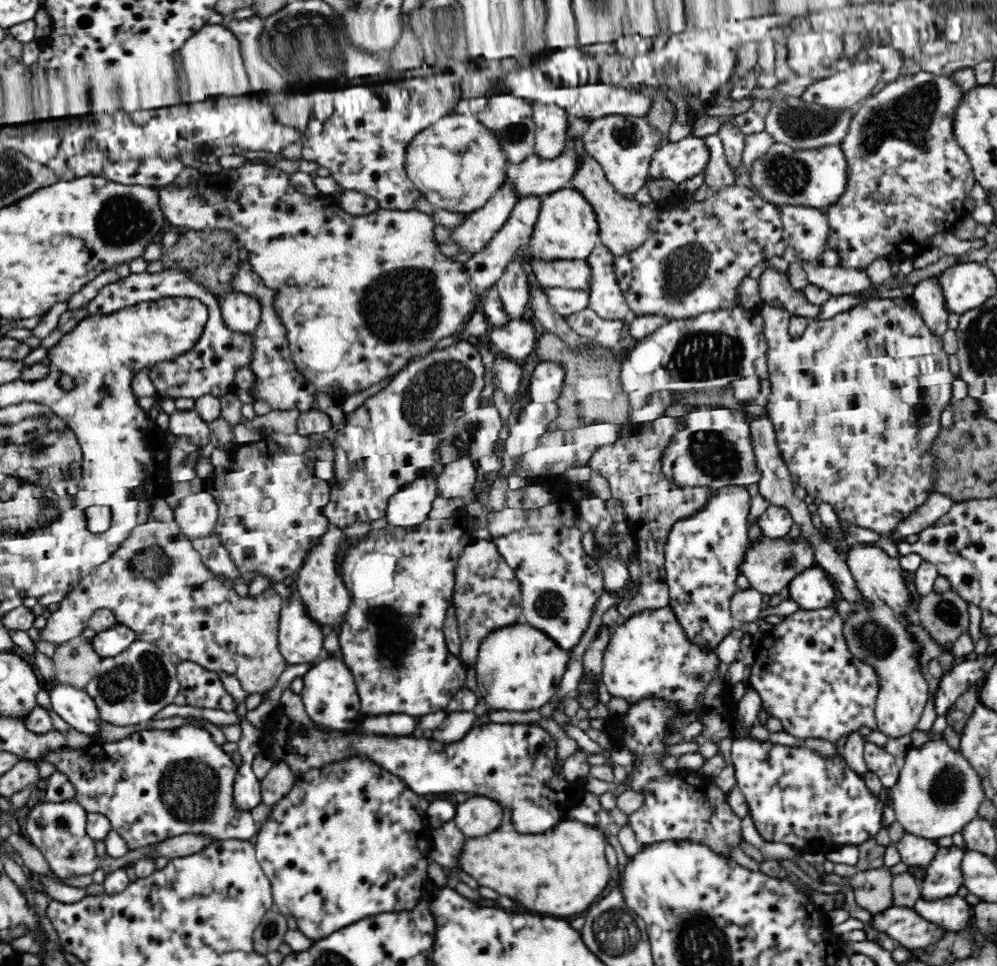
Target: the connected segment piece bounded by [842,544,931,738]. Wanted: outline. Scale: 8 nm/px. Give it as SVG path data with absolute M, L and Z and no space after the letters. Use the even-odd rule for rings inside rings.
M853 544L844 558L850 569L856 589L861 593L858 602L850 602L855 606L849 615L844 615L842 626L842 637L852 653L852 657L858 658L860 662L870 665L874 669L874 675L879 678L879 690L875 706L875 719L877 730L884 732L888 737L898 738L908 732L912 732L922 716L922 710L926 708L929 697L929 676L922 672L920 657L923 657L921 644L910 631L910 618L908 610L911 601L911 591L908 590L903 569L899 566L899 558L890 557L884 550L868 544Z

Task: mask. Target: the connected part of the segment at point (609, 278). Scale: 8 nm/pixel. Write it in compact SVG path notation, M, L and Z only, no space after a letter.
M602 244L592 250L587 261L591 268L589 307L604 320L623 320L628 305L612 268L613 254Z

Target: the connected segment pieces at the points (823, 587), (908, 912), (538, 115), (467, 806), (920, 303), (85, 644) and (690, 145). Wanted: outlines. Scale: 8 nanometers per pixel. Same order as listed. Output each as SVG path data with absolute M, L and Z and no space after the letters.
M817 565L800 572L787 588L790 599L797 602L802 610L828 608L836 598L833 580Z
M894 905L871 918L874 928L907 949L925 948L946 934L946 929L922 918L914 908Z
M531 102L535 123L534 151L541 159L562 157L569 147L567 139L567 115L558 106Z
M474 794L455 806L452 821L466 838L487 837L500 829L504 807L493 798Z
M932 277L919 282L914 286L910 300L918 309L918 313L924 319L926 326L936 337L942 338L948 330L948 315L951 312L946 307L938 279Z
M83 634L58 645L51 659L56 683L84 690L96 674L97 664L103 659Z
M690 132L676 144L668 143L653 153L649 178L667 178L681 183L697 174L704 175L709 160L705 138Z

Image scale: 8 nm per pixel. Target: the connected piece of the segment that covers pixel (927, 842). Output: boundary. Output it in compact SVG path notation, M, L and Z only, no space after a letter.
M905 832L902 838L894 844L899 850L901 861L912 866L926 868L936 854L937 845L933 840L922 838Z

